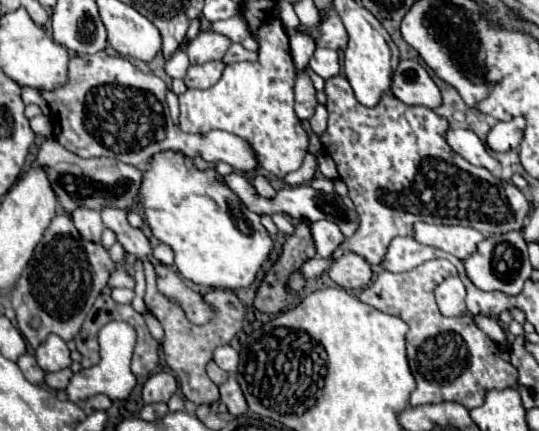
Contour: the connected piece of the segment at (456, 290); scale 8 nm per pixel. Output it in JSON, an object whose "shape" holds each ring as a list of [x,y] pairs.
{"shape":[[[458,276],[446,278],[438,288],[436,288],[436,302],[438,308],[444,316],[458,316],[458,314],[470,314],[466,312],[466,302],[464,302],[466,290],[464,284]]]}

